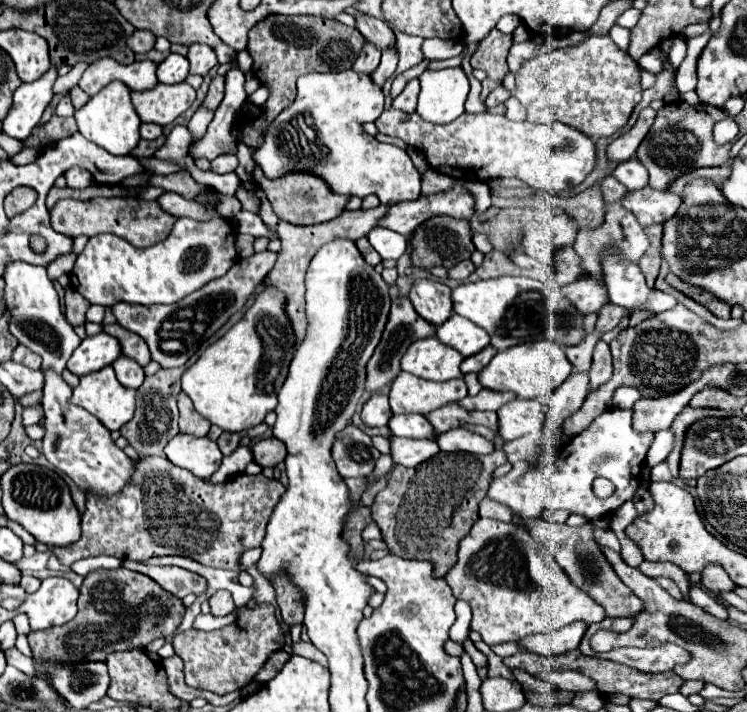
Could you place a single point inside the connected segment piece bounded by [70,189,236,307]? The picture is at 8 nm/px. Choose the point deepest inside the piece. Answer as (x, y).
(110, 269)

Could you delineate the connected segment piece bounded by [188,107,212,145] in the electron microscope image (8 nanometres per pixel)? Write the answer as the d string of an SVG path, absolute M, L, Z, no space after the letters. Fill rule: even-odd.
M200 107L200 109L194 113L194 117L192 117L190 123L188 123L188 129L190 129L190 133L192 133L192 145L194 145L196 141L200 141L200 137L204 137L206 127L210 125L210 121L212 121L212 111L208 111L208 109L204 109L204 107Z

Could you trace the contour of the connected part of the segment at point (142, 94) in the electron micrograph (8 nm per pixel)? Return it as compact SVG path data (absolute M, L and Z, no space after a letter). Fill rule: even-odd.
M158 83L148 91L132 91L132 103L146 123L168 125L180 117L196 99L196 89L184 83Z

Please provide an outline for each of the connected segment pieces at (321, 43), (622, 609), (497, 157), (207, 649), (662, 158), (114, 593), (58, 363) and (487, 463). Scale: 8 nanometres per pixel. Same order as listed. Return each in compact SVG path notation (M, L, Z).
M268 15L258 21L248 33L248 53L254 59L254 73L264 87L268 87L270 97L264 103L264 115L256 117L250 125L242 127L240 139L248 147L260 147L268 125L294 103L296 99L296 79L304 73L314 71L346 71L354 65L364 45L364 37L358 29L342 25L336 19L304 17L304 15Z
M536 519L536 523L532 523L532 533L556 557L558 565L572 579L572 583L578 589L582 589L586 595L590 595L596 603L600 603L608 617L638 615L638 611L642 607L640 599L620 581L620 577L610 567L600 545L594 539L594 525L590 521L580 527L568 527L566 523L558 525L558 523L550 523L546 519Z
M386 109L378 119L380 133L398 137L404 143L420 149L432 169L466 181L488 181L490 177L518 177L536 191L550 195L568 191L584 181L594 167L594 141L584 133L564 125L536 125L530 121L512 121L506 115L482 111L464 113L448 125L434 125L420 119L418 113L402 113Z
M256 605L254 609L242 609L234 623L218 631L188 629L174 635L174 651L184 661L184 675L190 687L206 689L212 693L230 693L246 687L256 671L264 665L270 653L282 649L284 633L274 617L274 607Z
M684 101L666 103L656 113L656 121L636 153L636 157L644 163L644 167L650 173L650 185L660 191L666 191L674 179L694 169L724 165L730 159L730 145L718 147L712 139L714 123L724 117L726 117L724 109L706 103L698 103L698 105L688 105Z
M98 569L84 577L78 615L66 625L32 631L28 635L30 649L36 659L36 675L42 675L40 661L104 661L112 651L130 651L136 647L146 647L158 637L174 635L176 627L182 623L184 603L174 595L168 595L156 581L142 573L120 569Z
M22 261L8 263L4 281L6 281L4 301L6 307L12 311L12 321L10 321L12 335L24 347L28 347L30 351L42 357L42 371L52 369L58 375L62 375L70 355L80 345L80 337L74 333L74 327L68 323L68 319L62 313L58 293L54 289L54 283L46 275L46 269Z
M496 449L488 455L472 455L472 453L444 453L440 451L434 459L428 459L420 463L418 467L404 467L396 465L388 485L376 495L376 501L372 505L372 517L376 525L384 533L384 541L390 547L390 553L406 557L406 559L428 559L434 563L436 575L444 577L458 561L458 543L464 539L472 525L480 519L478 515L478 503L484 499L488 485L492 481L492 473L496 467L504 465L506 453L502 449Z

